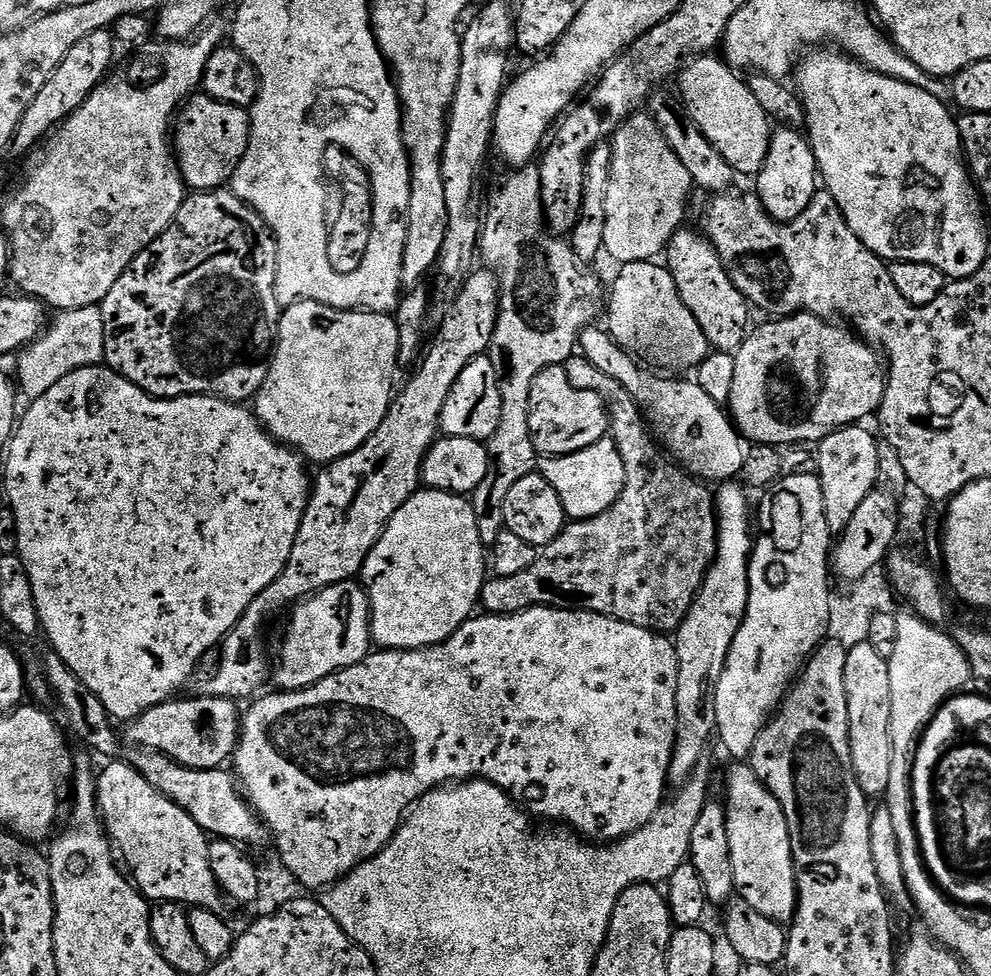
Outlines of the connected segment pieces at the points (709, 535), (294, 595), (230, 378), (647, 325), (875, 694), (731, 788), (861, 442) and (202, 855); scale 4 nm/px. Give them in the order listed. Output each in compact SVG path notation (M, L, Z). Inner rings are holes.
M583 354L572 355L562 367L566 370L566 378L570 378L570 382L575 388L590 390L603 398L604 403L607 404L610 413L610 438L618 446L618 454L622 454L624 465L628 471L628 481L624 484L622 494L618 494L618 502L614 502L614 506L610 506L610 510L589 520L569 523L565 527L564 533L558 538L554 538L554 542L547 544L537 555L534 566L530 566L530 570L522 570L522 574L493 575L491 578L485 579L484 588L480 591L480 604L485 613L493 616L513 616L531 608L570 608L582 612L597 612L603 616L613 616L618 622L626 622L630 626L642 626L651 632L675 633L676 629L682 626L682 622L702 586L704 576L710 570L712 559L716 557L716 501L713 489L708 489L711 487L707 483L701 482L695 476L685 472L675 460L666 455L665 449L661 447L655 435L650 431L640 407L632 401L630 394L622 386L622 382L614 382L614 378L610 378L610 374L602 374L602 370L598 370L598 366L594 366L594 362L590 362Z
M483 266L477 267L466 278L458 298L448 307L447 312L443 313L441 320L444 321L441 322L432 345L430 340L419 361L420 369L409 378L408 385L401 392L399 389L393 395L392 405L386 410L386 418L382 418L378 430L374 430L374 434L370 434L370 438L366 438L366 442L362 442L358 450L338 458L332 464L323 465L317 471L320 472L317 476L315 473L302 526L298 526L294 550L290 550L290 558L282 574L278 574L278 578L274 578L274 582L270 582L270 586L266 586L266 590L262 590L262 594L258 594L258 598L250 602L250 606L244 611L244 617L220 641L220 657L216 660L216 669L209 674L208 681L202 688L203 695L217 696L233 702L251 701L261 691L259 688L270 680L268 648L264 645L264 620L278 615L283 608L291 609L300 601L313 596L315 592L321 592L347 580L356 580L363 573L366 558L390 518L394 518L396 511L421 487L424 459L436 443L440 432L442 406L446 406L446 398L450 398L450 390L454 390L458 374L462 374L462 370L466 370L466 366L470 366L474 358L487 353L490 338L494 338L494 326L498 326L499 309L500 281L496 279L494 272L489 272Z
M213 190L211 192L193 191L178 210L174 222L159 236L114 282L110 294L98 305L104 323L103 363L113 368L122 378L134 382L143 392L157 396L160 400L173 400L179 396L217 396L220 400L231 400L234 404L251 401L259 392L262 382L266 382L268 365L276 346L276 335L280 329L282 306L276 293L276 240L265 224L264 219L236 197L232 190Z
M639 260L619 270L612 288L610 284L606 292L606 331L615 344L633 357L645 356L649 365L657 364L652 366L660 370L673 368L673 373L684 374L687 368L699 368L710 355L710 345L702 326L698 326L698 318L686 310L686 302L682 302L667 267L660 262Z
M865 642L848 649L846 658L846 706L848 741L854 774L869 798L883 797L890 786L892 765L892 695L888 661Z
M744 762L737 764L740 765L728 772L728 797L722 800L736 892L739 899L754 906L758 914L766 914L775 924L787 926L796 913L798 890L786 814L778 798L774 798L772 791L757 778L754 769Z
M864 426L839 428L825 440L815 445L816 468L822 486L822 502L824 503L824 517L826 526L830 526L833 534L839 534L850 526L850 518L862 506L862 501L877 491L879 478L879 456L882 444L864 429Z
M108 762L101 772L96 776L96 807L100 809L100 819L104 821L104 831L107 832L109 840L112 842L113 849L118 853L119 859L128 863L127 871L130 873L130 879L133 884L139 888L142 895L152 902L163 902L166 904L178 904L187 906L189 909L205 908L211 912L220 912L223 904L226 904L225 897L220 891L218 882L214 878L214 870L210 870L210 862L208 861L209 837L198 826L198 822L194 822L194 818L190 818L190 814L186 814L186 810L182 810L170 798L166 798L157 788L150 786L150 782L146 782L146 778L142 778L142 774L134 767L133 764L121 762L121 764L112 764L116 762Z

